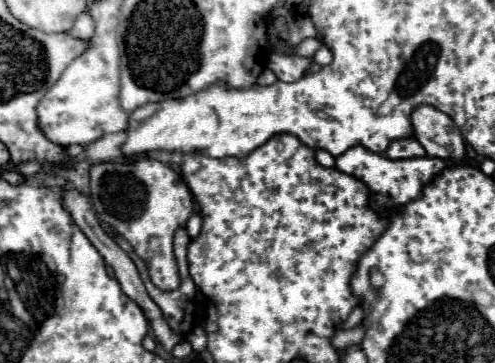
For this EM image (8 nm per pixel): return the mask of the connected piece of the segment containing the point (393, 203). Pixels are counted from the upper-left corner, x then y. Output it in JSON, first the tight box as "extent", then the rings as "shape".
{"extent":[335,146,445,214],"shape":[[[353,146],[351,150],[343,152],[337,158],[335,168],[341,170],[341,172],[345,172],[345,174],[349,174],[349,176],[355,176],[355,178],[363,180],[369,186],[371,196],[373,196],[371,198],[371,206],[377,212],[387,214],[393,208],[405,206],[407,202],[421,198],[423,188],[429,182],[433,182],[445,170],[445,160],[441,160],[441,158],[429,158],[429,156],[407,158],[407,160],[391,160],[391,158],[375,154],[375,152],[371,152],[371,150],[363,148],[363,146]]]}

